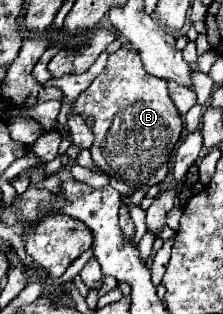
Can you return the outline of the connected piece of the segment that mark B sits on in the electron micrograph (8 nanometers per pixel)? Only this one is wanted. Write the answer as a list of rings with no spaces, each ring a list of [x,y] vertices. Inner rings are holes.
[[[122,46],[118,52],[110,54],[106,70],[96,76],[96,80],[76,98],[74,114],[82,116],[84,120],[92,120],[92,134],[94,144],[90,148],[94,164],[106,172],[110,178],[122,180],[132,188],[148,188],[160,184],[170,168],[170,156],[180,140],[184,120],[178,114],[174,102],[168,96],[166,80],[150,76],[142,64],[139,53],[132,48]]]

